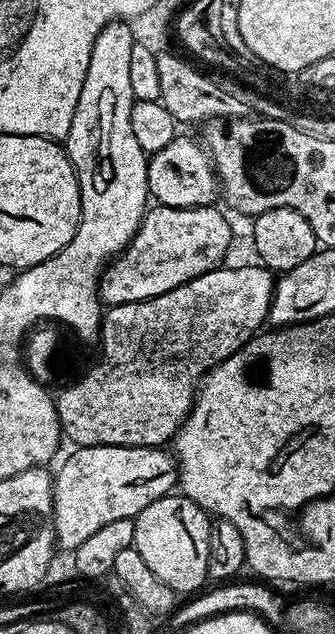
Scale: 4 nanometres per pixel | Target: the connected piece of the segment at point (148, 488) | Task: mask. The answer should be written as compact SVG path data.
M76 446L73 454L65 460L60 466L60 471L55 471L54 481L52 483L52 522L56 525L56 541L59 549L75 551L78 544L83 544L90 536L94 536L94 532L98 532L98 528L102 528L106 524L110 524L114 520L136 519L142 512L142 508L146 508L146 504L154 504L154 500L165 498L167 494L173 493L178 486L178 462L171 453L167 454L167 449L158 446Z

